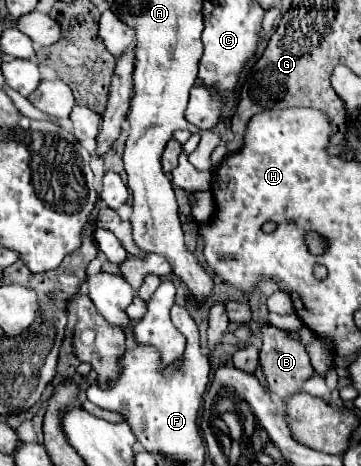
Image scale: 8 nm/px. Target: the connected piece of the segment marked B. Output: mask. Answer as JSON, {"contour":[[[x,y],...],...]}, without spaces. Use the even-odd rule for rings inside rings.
{"contour":[[[265,326],[261,330],[263,334],[263,346],[261,346],[261,354],[259,354],[259,364],[263,368],[263,374],[267,378],[267,384],[269,384],[269,390],[279,396],[281,400],[297,394],[303,386],[305,380],[311,378],[313,374],[313,366],[309,362],[309,354],[307,350],[303,348],[301,342],[297,340],[291,340],[283,330],[275,328],[275,326]]]}

